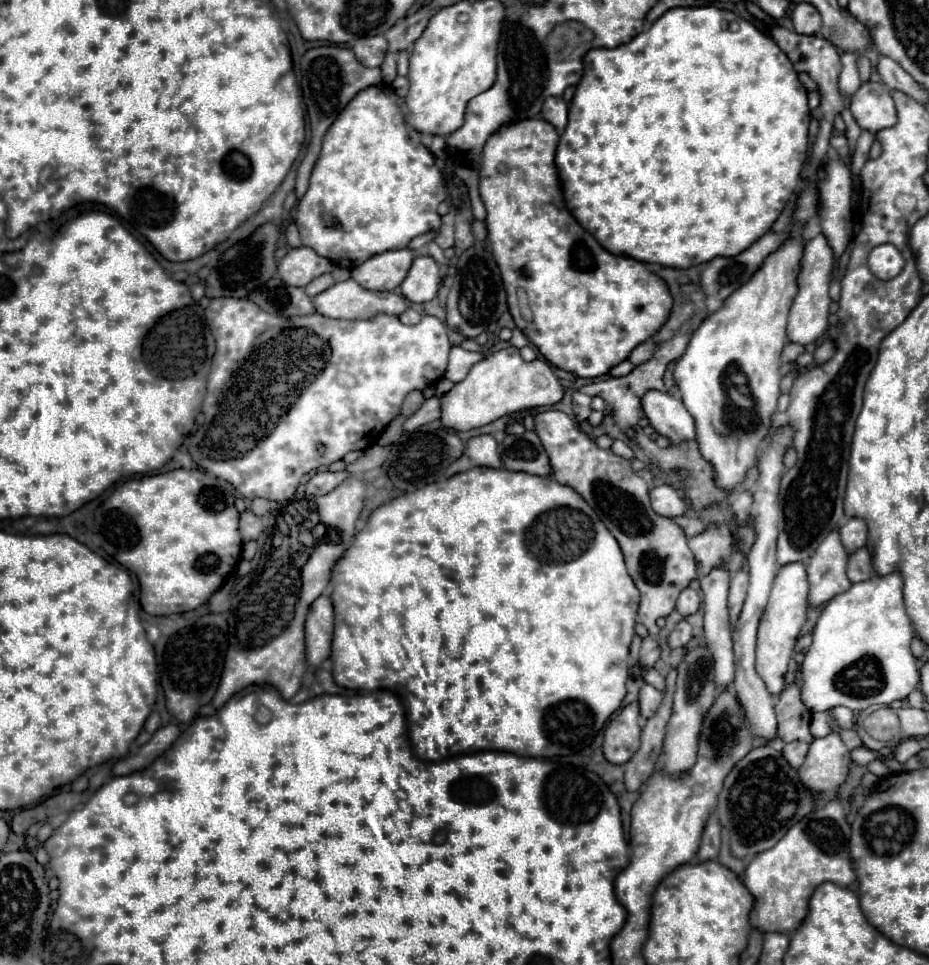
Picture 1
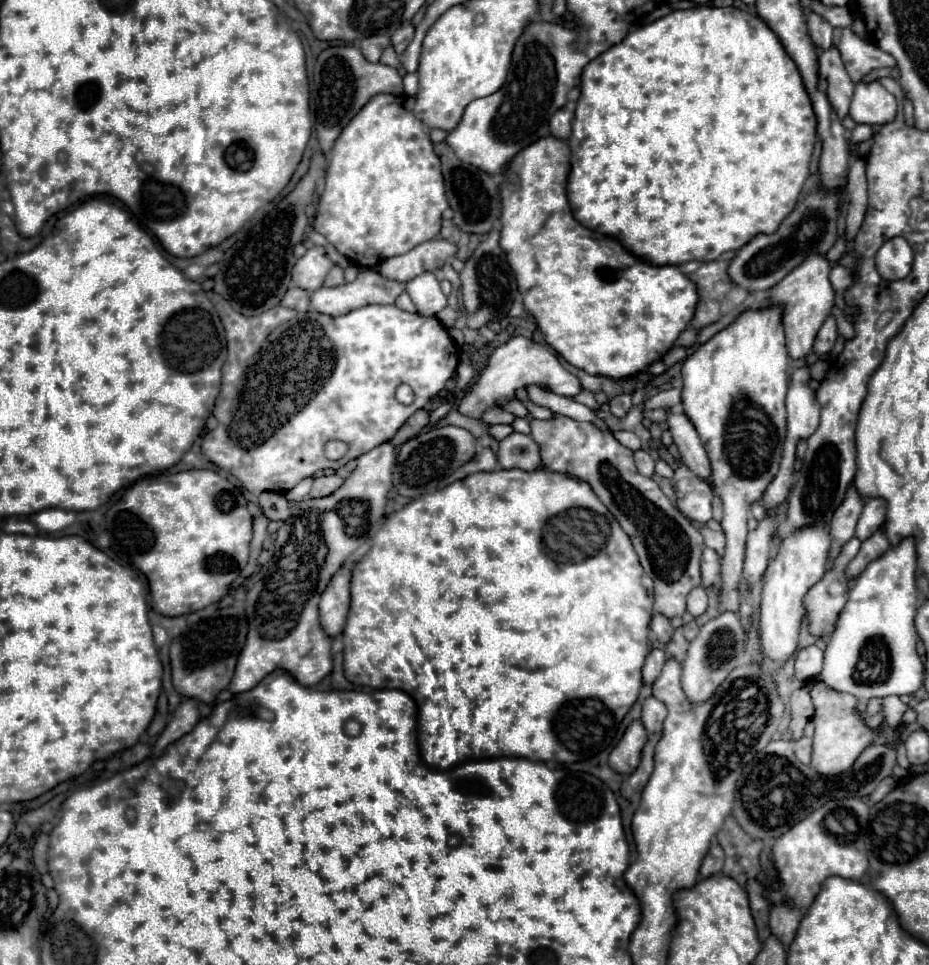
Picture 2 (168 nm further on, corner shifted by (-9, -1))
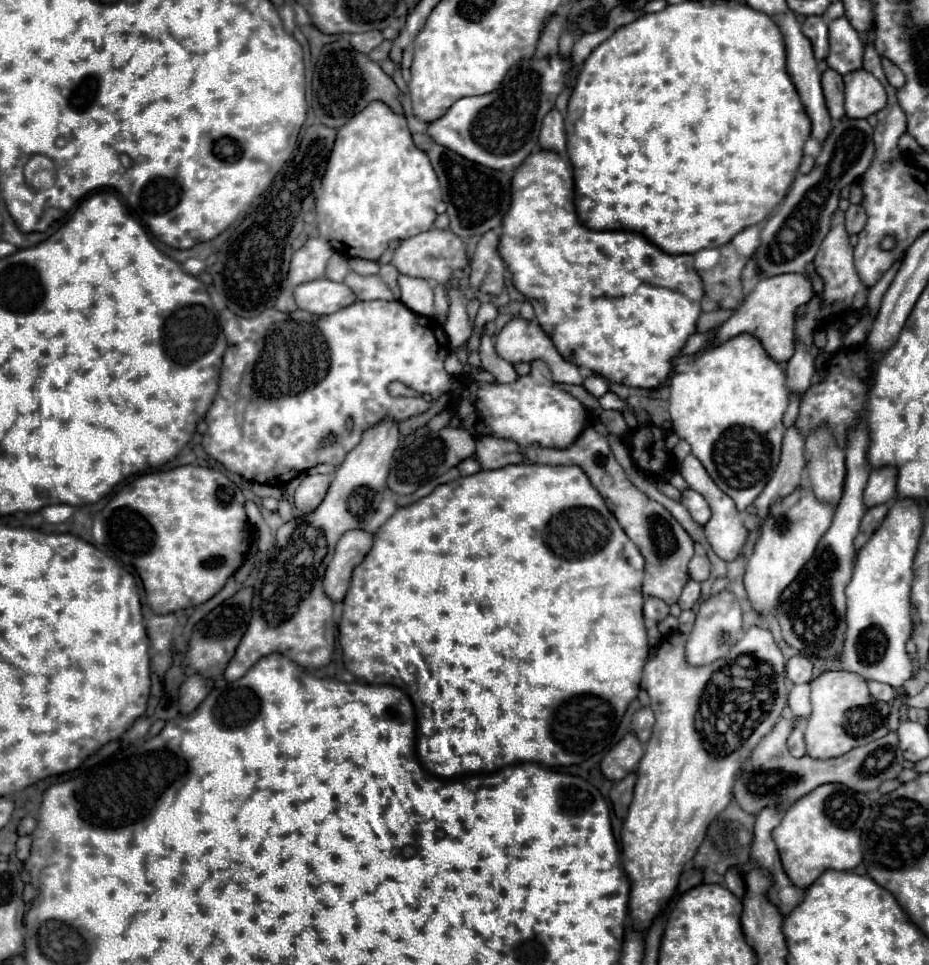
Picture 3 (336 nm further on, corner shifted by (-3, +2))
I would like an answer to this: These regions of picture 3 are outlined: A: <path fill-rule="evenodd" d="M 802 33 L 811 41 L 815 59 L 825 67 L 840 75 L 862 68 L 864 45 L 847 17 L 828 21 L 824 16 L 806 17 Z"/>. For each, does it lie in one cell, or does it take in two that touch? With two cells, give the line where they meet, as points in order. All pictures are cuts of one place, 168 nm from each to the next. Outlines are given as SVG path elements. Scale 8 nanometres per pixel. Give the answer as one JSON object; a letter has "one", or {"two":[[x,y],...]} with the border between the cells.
{"A":{"two":[[827,21],[829,50],[824,62]]}}

